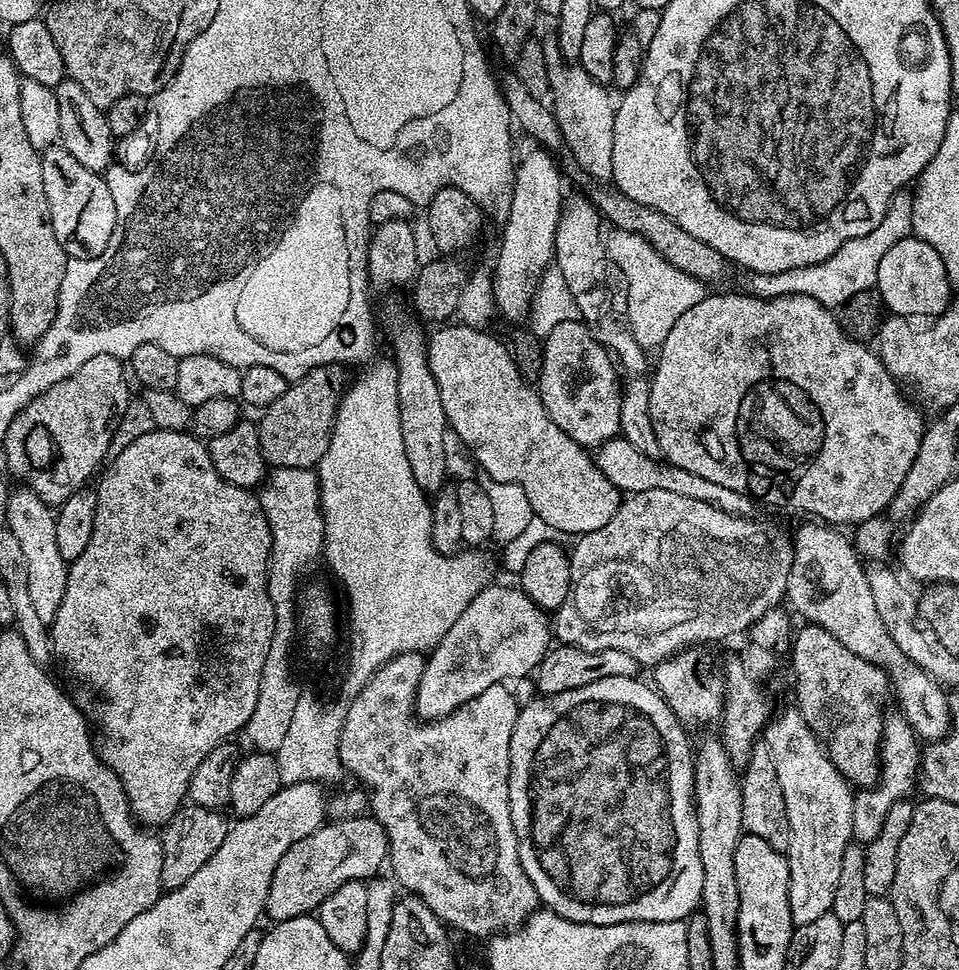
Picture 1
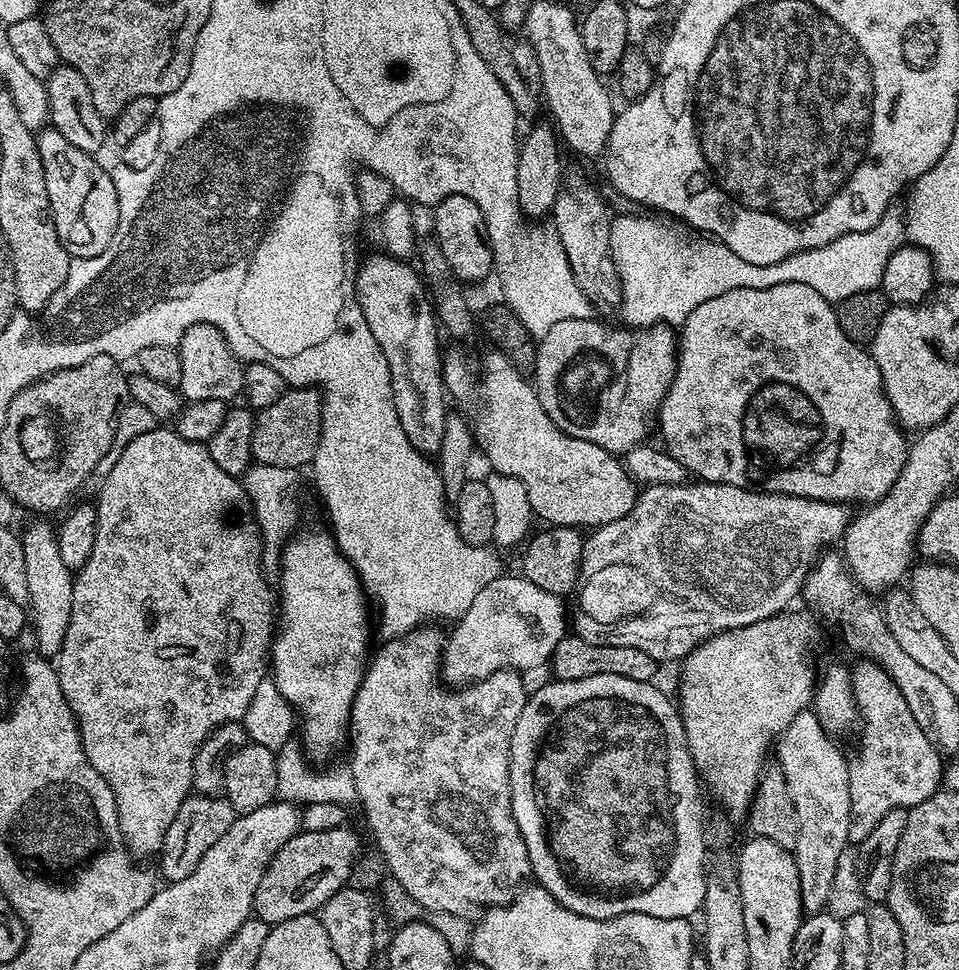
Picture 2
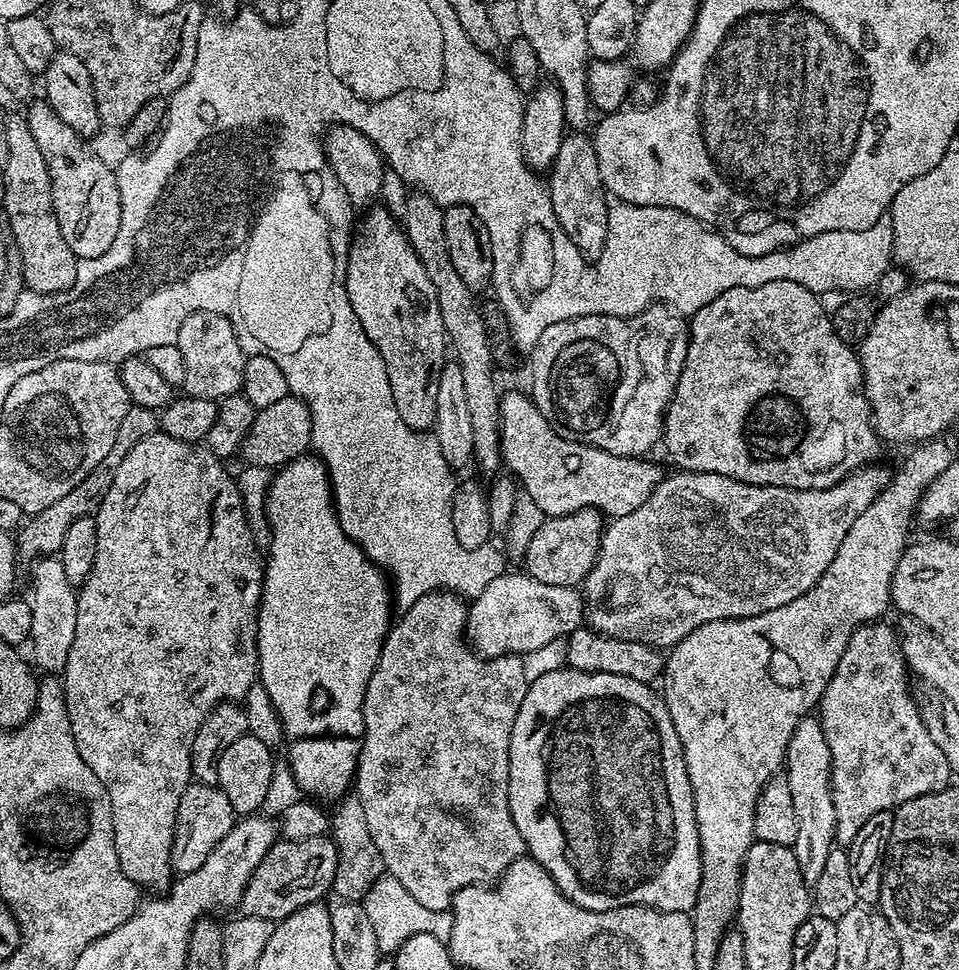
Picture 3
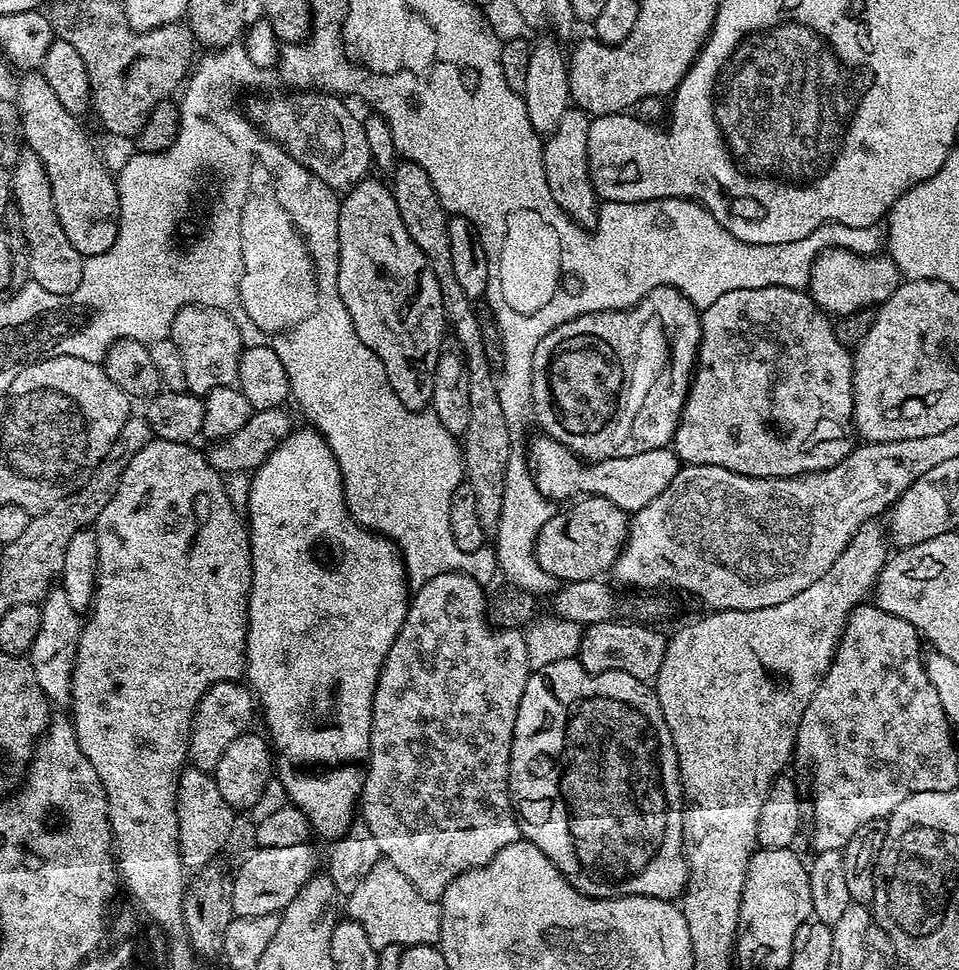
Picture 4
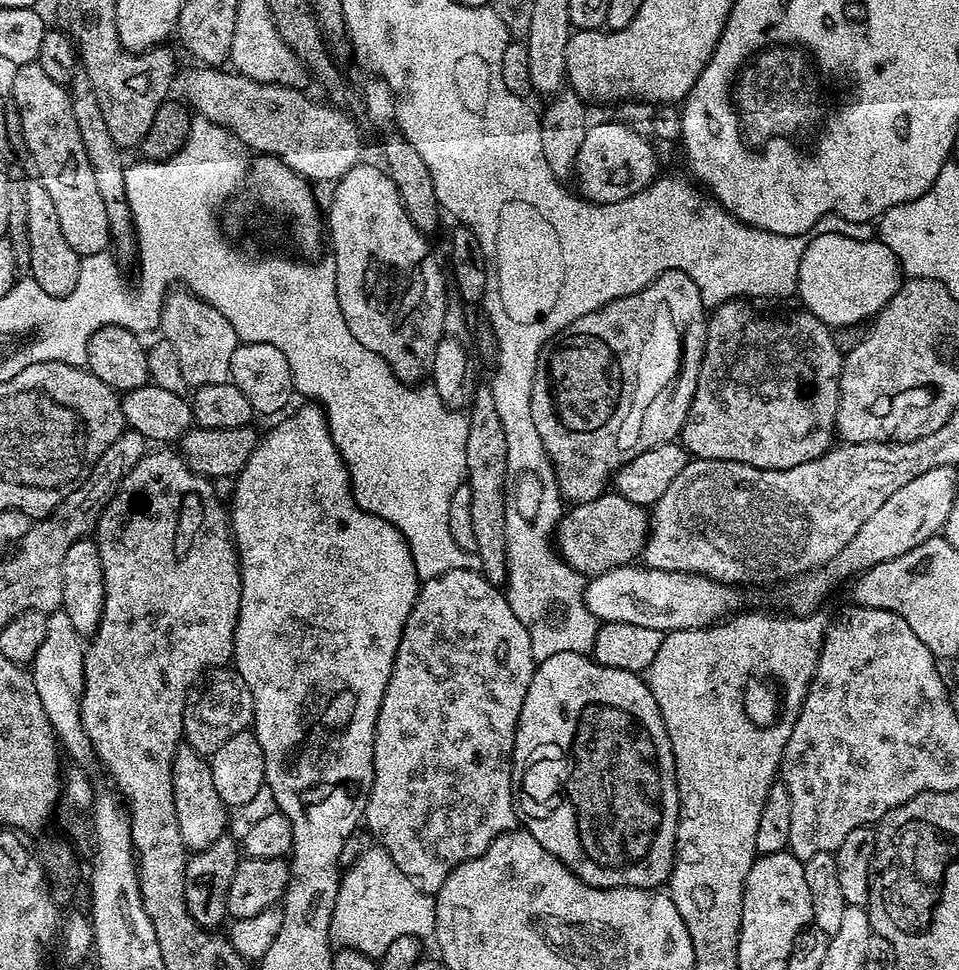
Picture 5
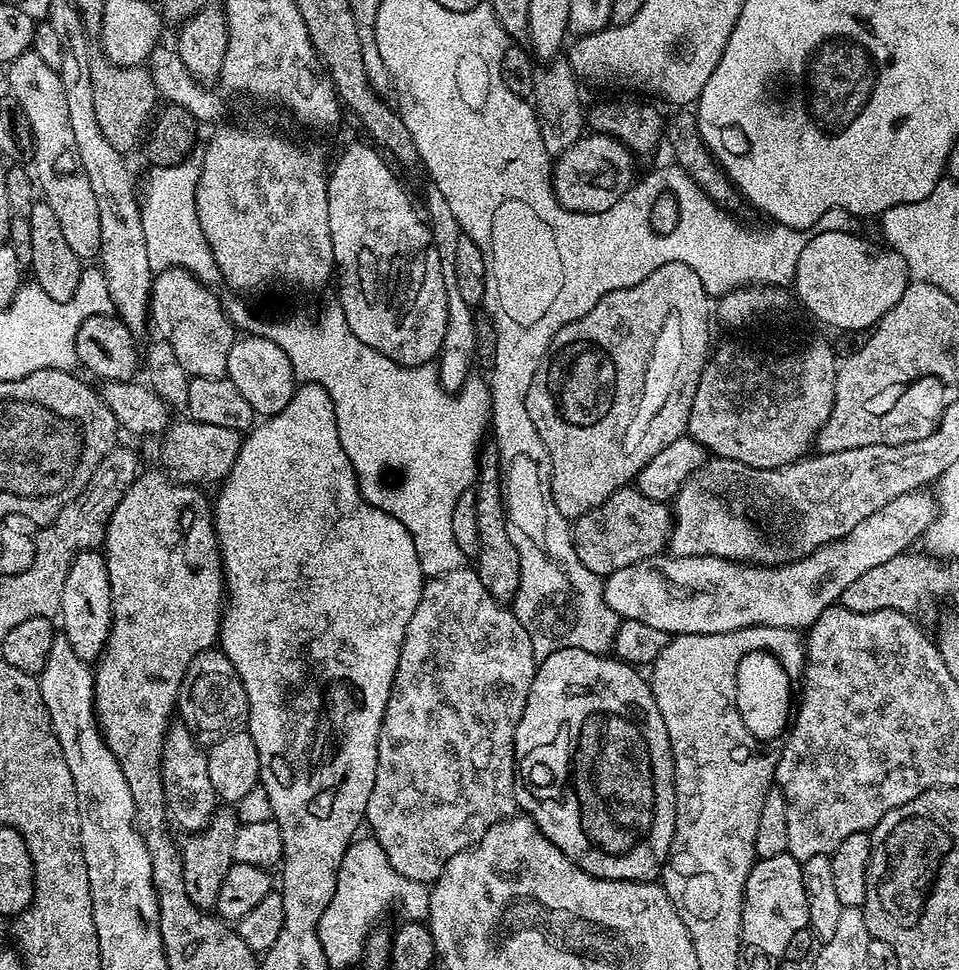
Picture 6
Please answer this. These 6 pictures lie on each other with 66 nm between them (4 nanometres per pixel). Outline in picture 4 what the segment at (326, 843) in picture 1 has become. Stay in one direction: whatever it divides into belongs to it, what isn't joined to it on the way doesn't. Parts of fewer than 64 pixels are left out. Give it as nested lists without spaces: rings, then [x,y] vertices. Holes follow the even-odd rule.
[[[311,843],[298,846],[276,846],[274,848],[257,847],[240,864],[240,869],[235,869],[232,877],[232,915],[233,916],[257,916],[258,914],[279,914],[283,912],[290,902],[306,886],[310,877],[317,875],[316,852]]]

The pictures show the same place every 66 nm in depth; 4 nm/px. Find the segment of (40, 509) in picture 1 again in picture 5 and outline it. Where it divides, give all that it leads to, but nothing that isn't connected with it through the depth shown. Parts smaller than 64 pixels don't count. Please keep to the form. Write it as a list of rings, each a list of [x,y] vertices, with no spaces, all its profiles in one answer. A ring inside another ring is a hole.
[[[62,610],[47,613],[46,638],[42,638],[42,646],[38,646],[38,654],[32,659],[30,671],[34,690],[38,690],[38,698],[50,718],[50,726],[56,732],[56,739],[63,751],[72,760],[80,764],[93,763],[92,743],[86,734],[86,726],[82,724],[80,699],[84,689],[84,649],[85,637],[74,630],[74,622]]]

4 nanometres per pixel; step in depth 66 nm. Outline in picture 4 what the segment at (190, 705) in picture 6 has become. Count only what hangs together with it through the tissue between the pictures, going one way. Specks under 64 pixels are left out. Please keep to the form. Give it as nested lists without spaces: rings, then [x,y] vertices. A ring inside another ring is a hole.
[[[223,680],[211,684],[204,697],[198,702],[192,719],[192,729],[188,739],[188,758],[191,767],[203,772],[215,773],[218,758],[226,754],[226,746],[230,746],[234,738],[238,738],[253,727],[252,708],[254,712],[253,693],[243,683]]]

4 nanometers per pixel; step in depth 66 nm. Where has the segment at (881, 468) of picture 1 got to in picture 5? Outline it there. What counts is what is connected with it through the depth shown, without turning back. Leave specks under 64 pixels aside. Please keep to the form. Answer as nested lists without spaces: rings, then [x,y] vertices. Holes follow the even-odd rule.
[[[737,298],[719,304],[711,309],[708,316],[708,337],[704,343],[702,366],[698,370],[698,382],[694,390],[694,398],[690,402],[690,410],[686,414],[686,422],[680,431],[679,439],[685,448],[697,460],[725,460],[726,462],[742,462],[746,466],[754,466],[762,470],[790,470],[790,466],[802,466],[802,462],[810,462],[828,452],[833,447],[836,436],[836,415],[840,401],[840,371],[844,369],[844,356],[834,346],[833,329],[806,310],[800,312],[763,312],[755,308],[748,298]]]

